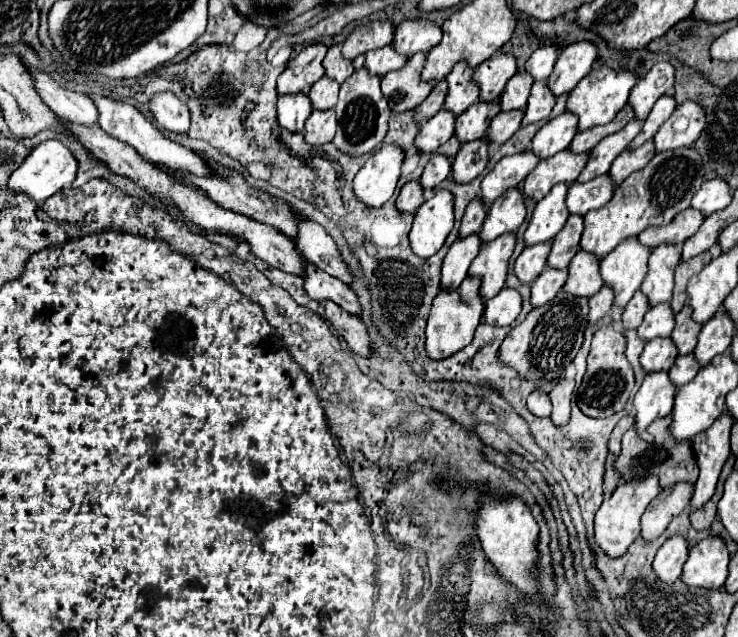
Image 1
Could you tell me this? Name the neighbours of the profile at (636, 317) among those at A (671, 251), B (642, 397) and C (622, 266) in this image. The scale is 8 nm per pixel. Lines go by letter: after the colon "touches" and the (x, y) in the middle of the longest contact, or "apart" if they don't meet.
A: touches (645, 296)
B: apart
C: touches (632, 297)

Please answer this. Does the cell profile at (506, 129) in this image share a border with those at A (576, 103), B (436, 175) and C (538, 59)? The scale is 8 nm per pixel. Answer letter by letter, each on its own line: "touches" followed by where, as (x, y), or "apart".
A: apart
B: apart
C: apart

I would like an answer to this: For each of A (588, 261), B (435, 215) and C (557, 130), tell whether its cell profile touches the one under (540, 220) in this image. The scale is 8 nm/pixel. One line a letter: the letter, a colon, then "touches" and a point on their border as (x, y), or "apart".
A: apart
B: apart
C: apart

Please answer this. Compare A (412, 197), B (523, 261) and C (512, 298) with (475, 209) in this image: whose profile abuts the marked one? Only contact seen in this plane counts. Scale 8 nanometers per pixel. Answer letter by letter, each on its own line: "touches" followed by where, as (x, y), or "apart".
A: apart
B: apart
C: apart

